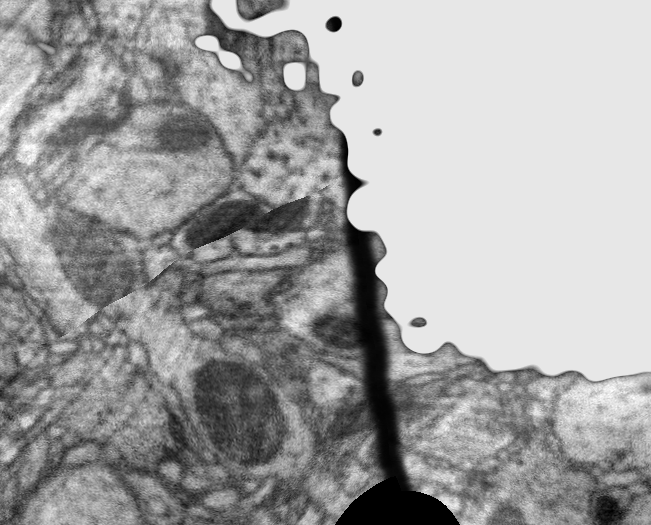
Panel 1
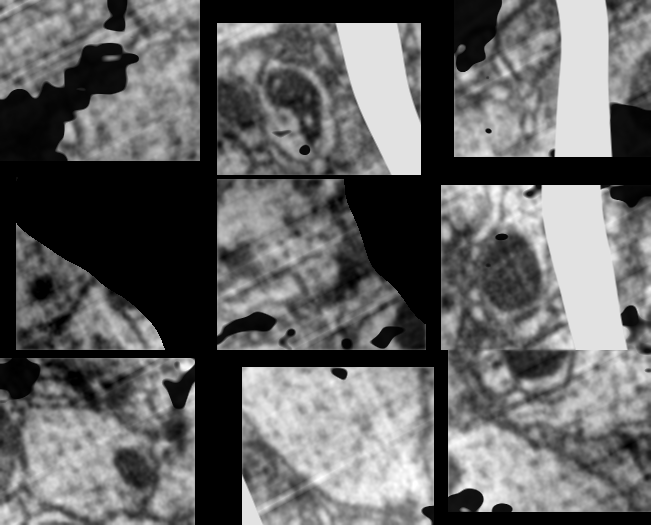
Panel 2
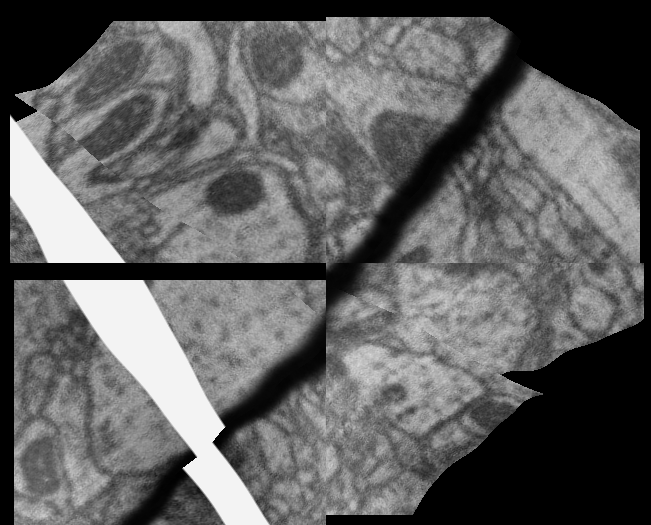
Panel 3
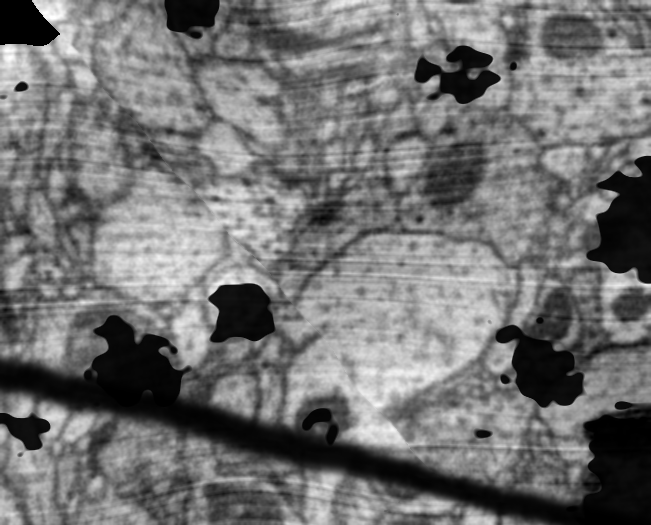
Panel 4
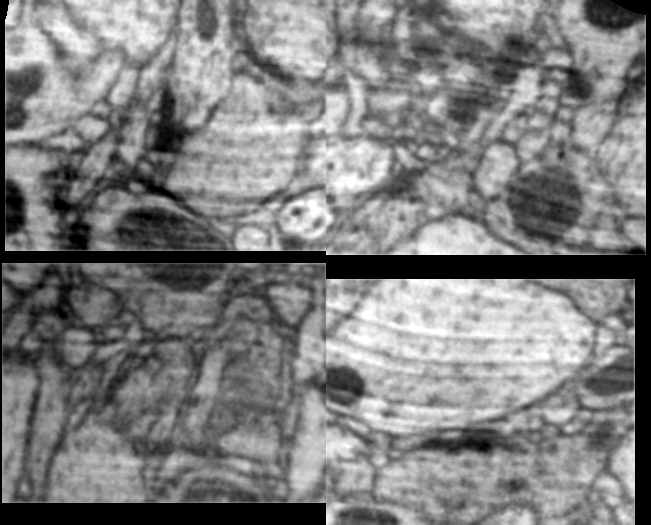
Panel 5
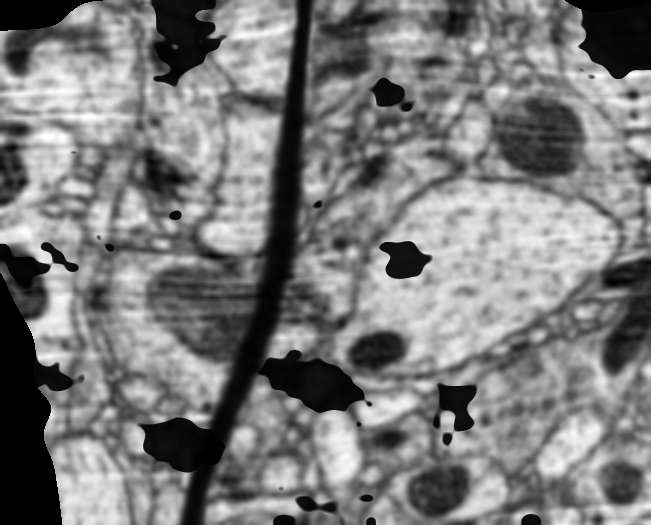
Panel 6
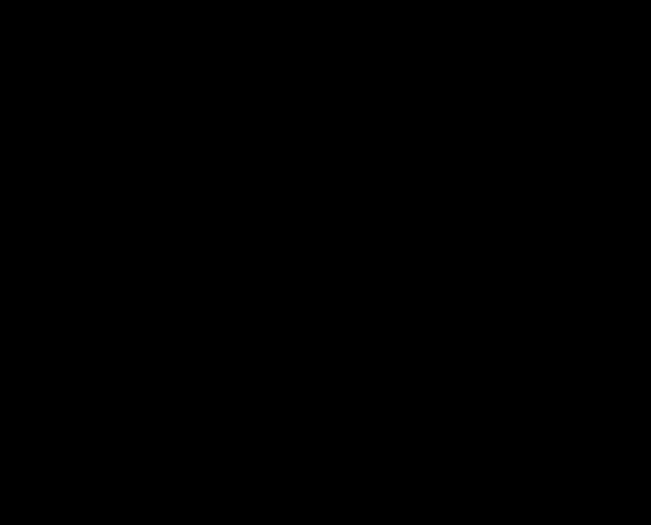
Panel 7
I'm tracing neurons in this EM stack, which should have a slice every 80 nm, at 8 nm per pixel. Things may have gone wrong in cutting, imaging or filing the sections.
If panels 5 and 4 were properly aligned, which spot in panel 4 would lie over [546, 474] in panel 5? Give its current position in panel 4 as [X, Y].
[495, 426]

